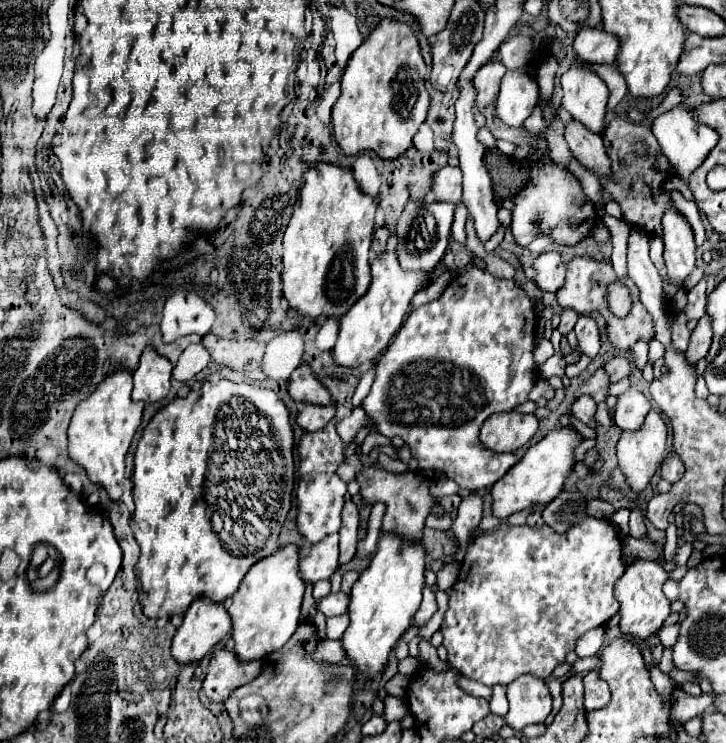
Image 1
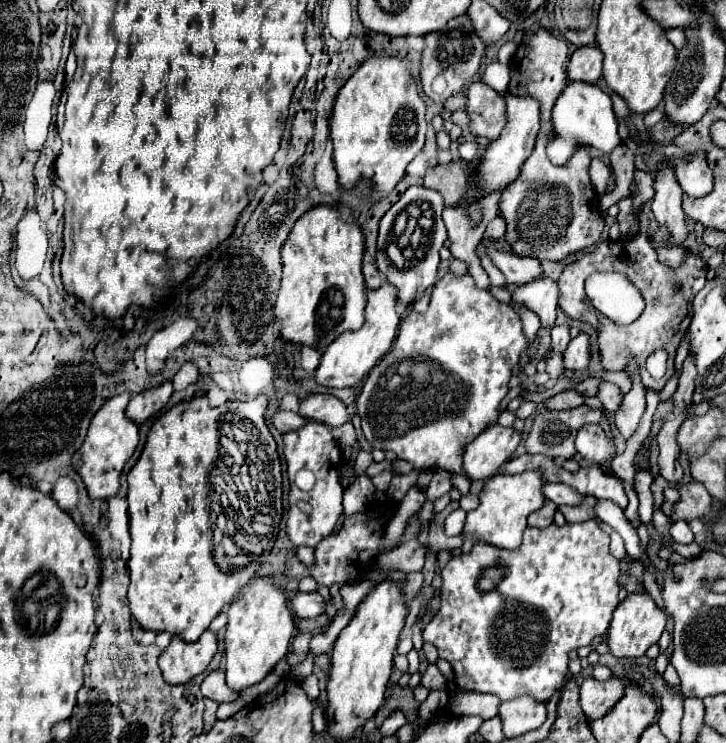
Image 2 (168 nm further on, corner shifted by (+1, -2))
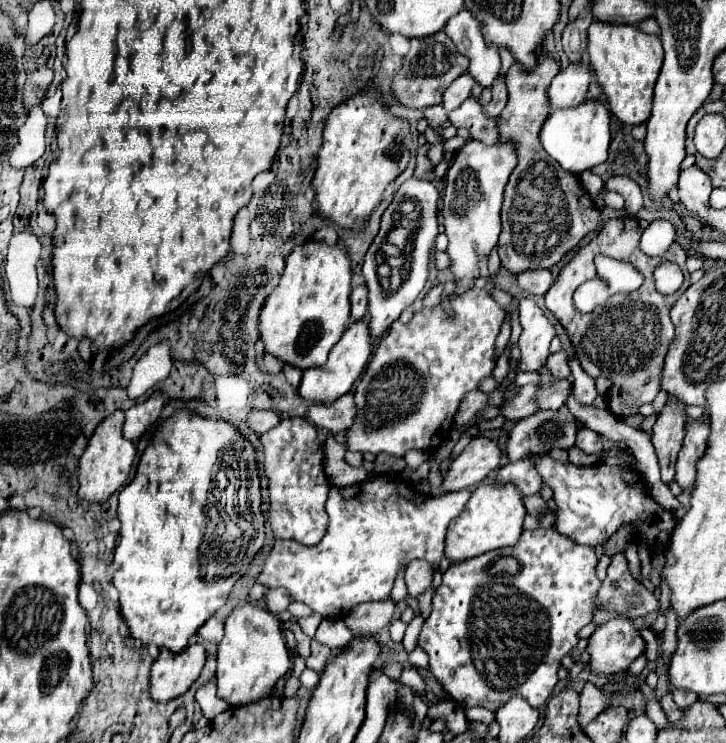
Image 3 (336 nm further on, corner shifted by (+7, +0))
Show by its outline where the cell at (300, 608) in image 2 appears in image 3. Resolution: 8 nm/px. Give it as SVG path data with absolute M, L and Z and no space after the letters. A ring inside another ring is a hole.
M269 589L267 595L265 595L265 607L273 613L273 615L279 615L283 613L291 603L291 597L285 589Z

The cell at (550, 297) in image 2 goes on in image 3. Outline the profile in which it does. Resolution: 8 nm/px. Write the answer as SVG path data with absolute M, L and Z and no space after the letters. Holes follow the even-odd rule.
M523 299L519 303L521 309L521 325L523 333L519 337L519 369L521 371L539 371L541 365L547 361L549 353L549 343L555 335L553 325L547 321L543 311L535 301Z

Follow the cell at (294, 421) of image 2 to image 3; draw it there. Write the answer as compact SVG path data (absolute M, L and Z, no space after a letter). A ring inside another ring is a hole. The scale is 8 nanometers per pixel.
M251 411L247 417L247 425L251 431L255 431L257 435L267 433L269 429L273 429L279 423L279 415L273 411Z

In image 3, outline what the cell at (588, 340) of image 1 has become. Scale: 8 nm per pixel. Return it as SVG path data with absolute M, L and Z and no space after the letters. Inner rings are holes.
M557 351L555 355L547 359L547 369L555 379L569 379L571 375L569 365L567 365L567 355L563 351Z

